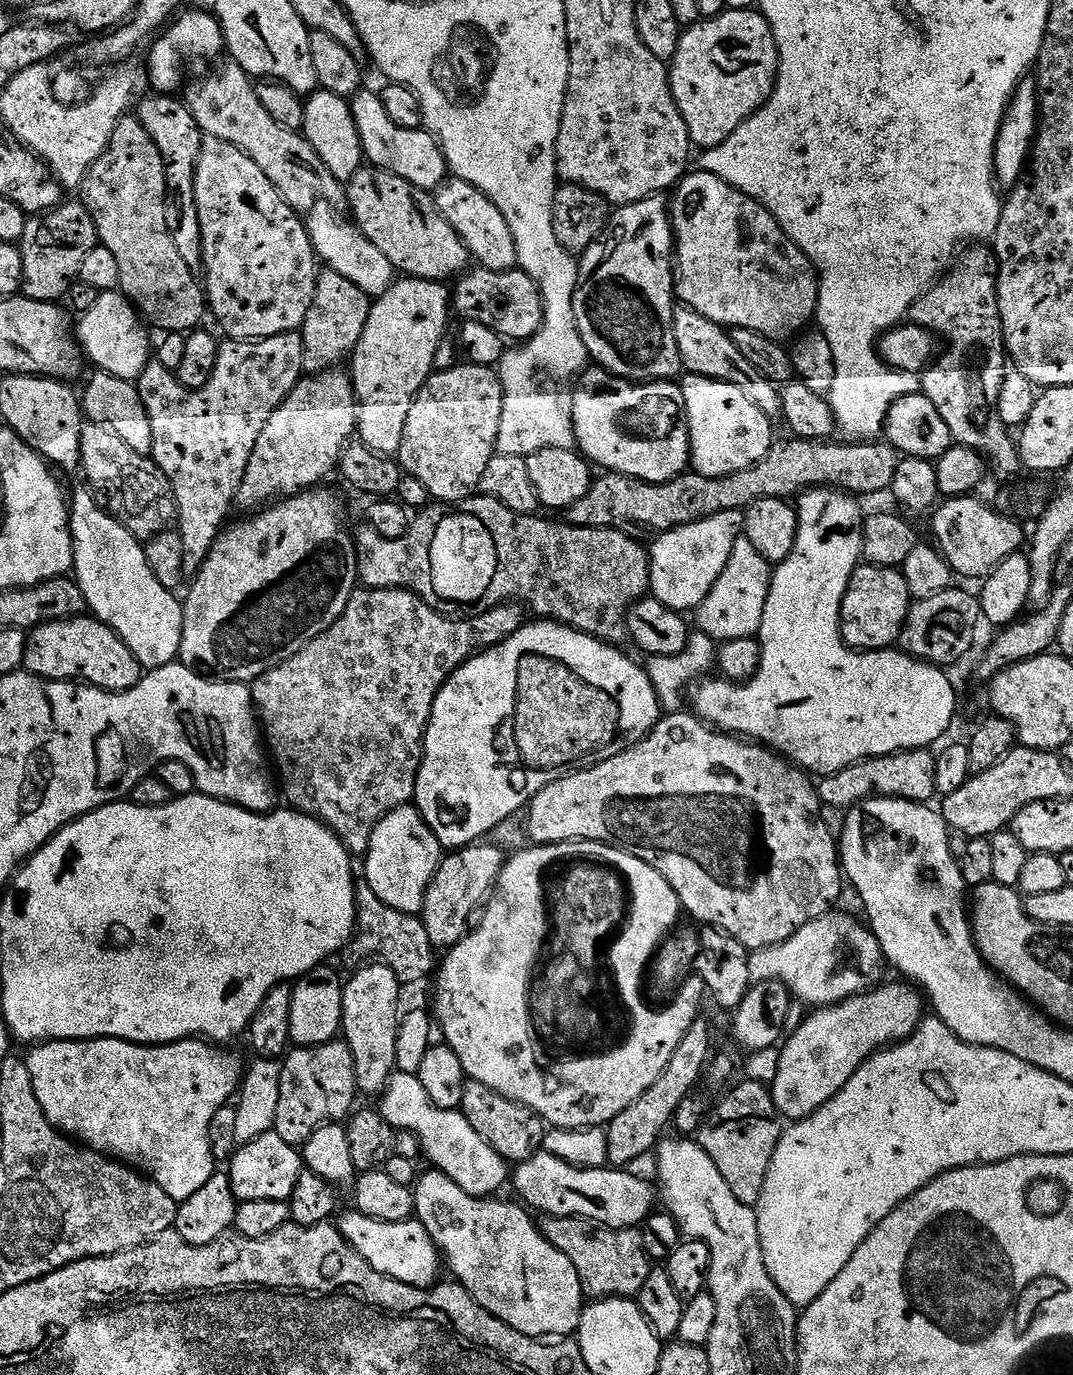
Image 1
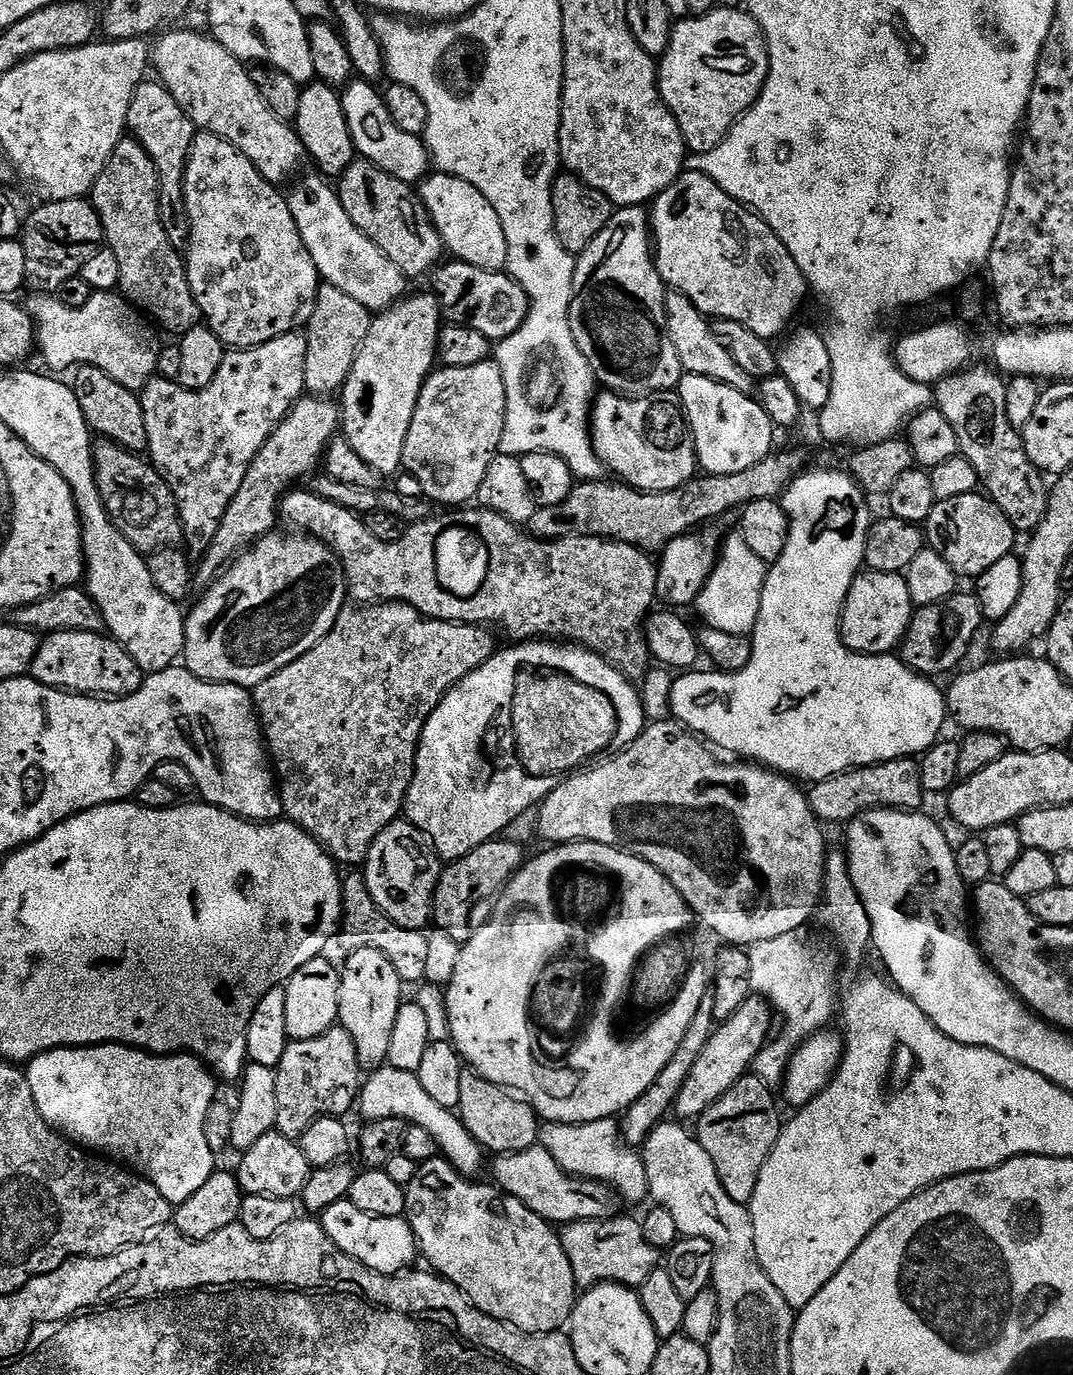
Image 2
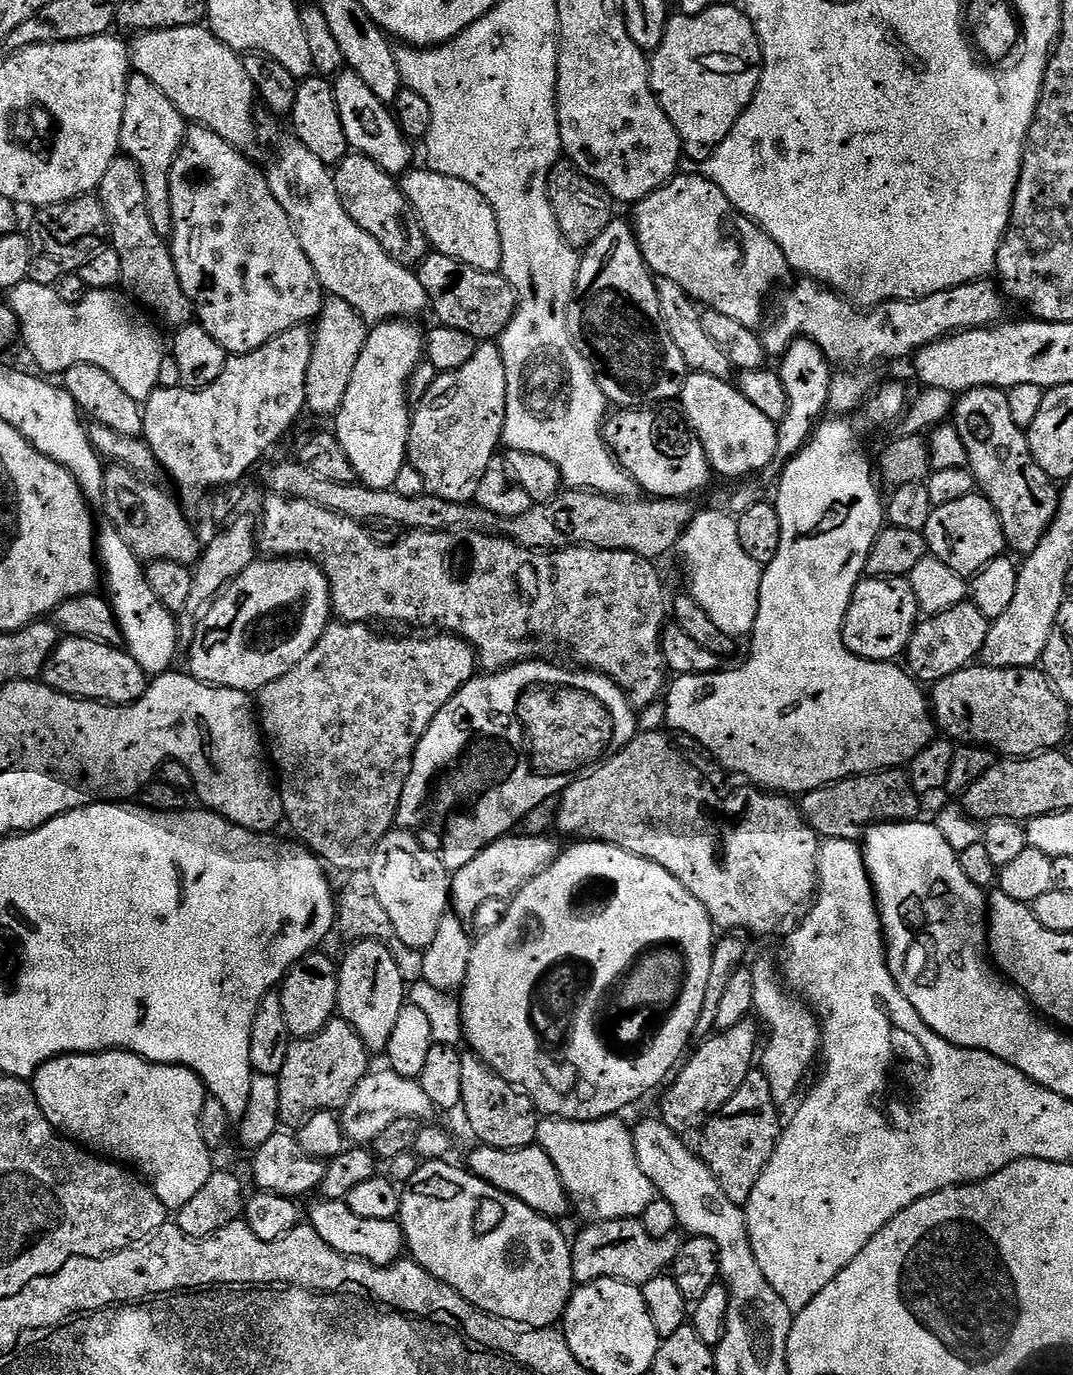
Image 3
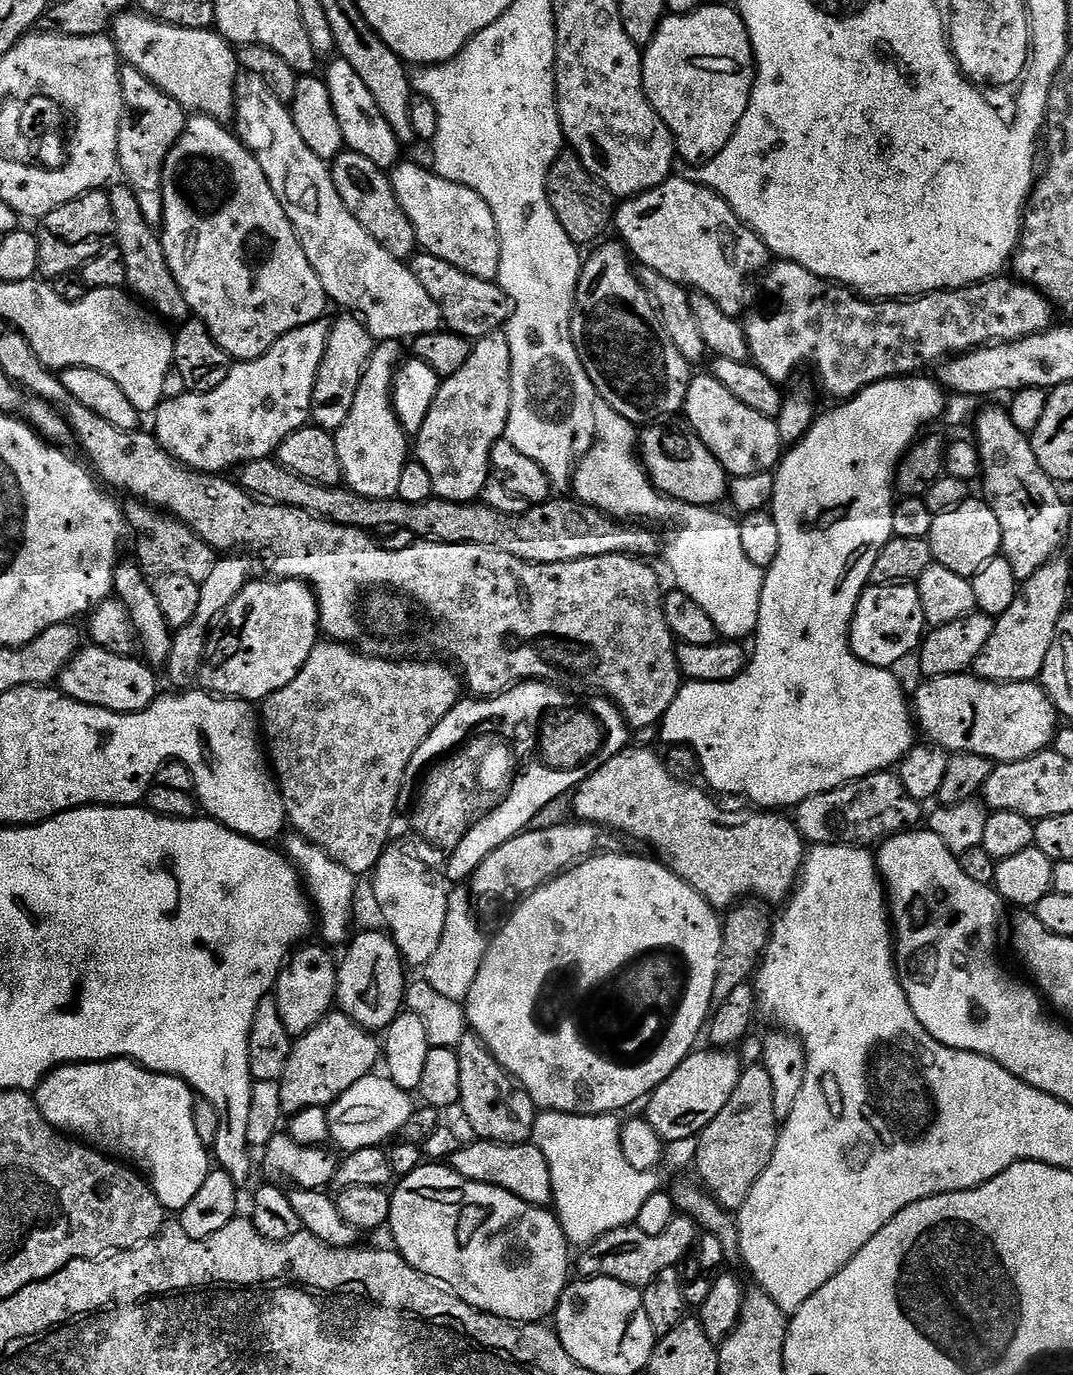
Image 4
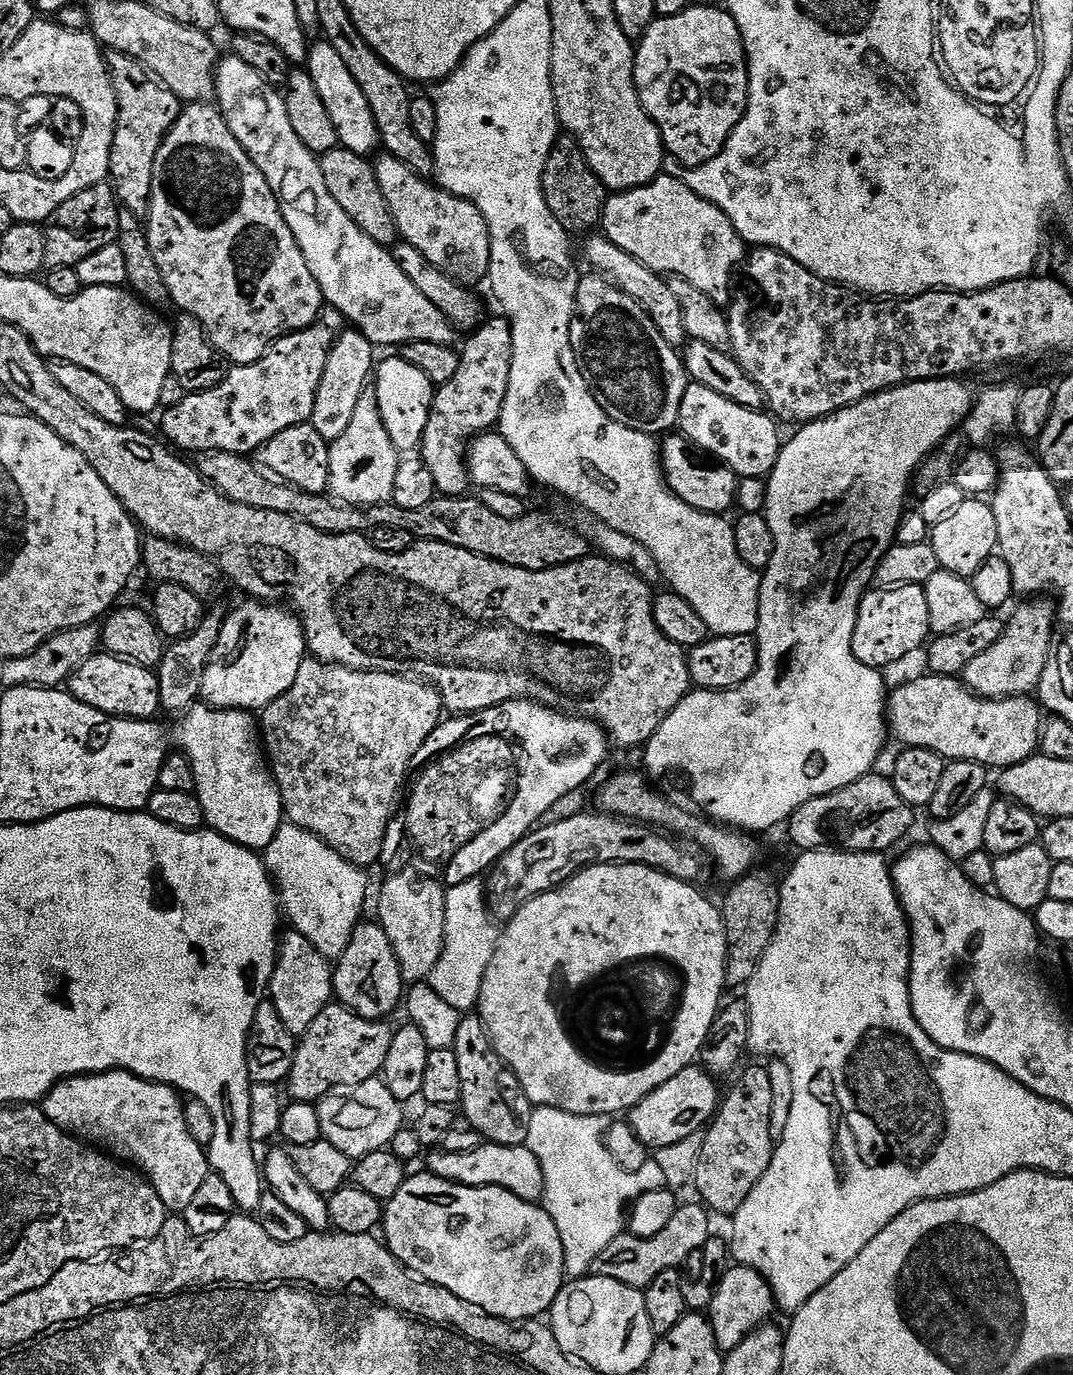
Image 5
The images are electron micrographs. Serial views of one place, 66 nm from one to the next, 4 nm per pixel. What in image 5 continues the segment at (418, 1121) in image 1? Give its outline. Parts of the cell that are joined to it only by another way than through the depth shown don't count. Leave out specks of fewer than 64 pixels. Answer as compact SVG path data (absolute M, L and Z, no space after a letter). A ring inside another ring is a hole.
M380 1078L367 1080L339 1094L329 1094L316 1104L316 1110L321 1137L338 1146L338 1150L342 1150L342 1154L349 1156L353 1162L374 1150L388 1148L394 1134L398 1134L405 1123L405 1109Z

